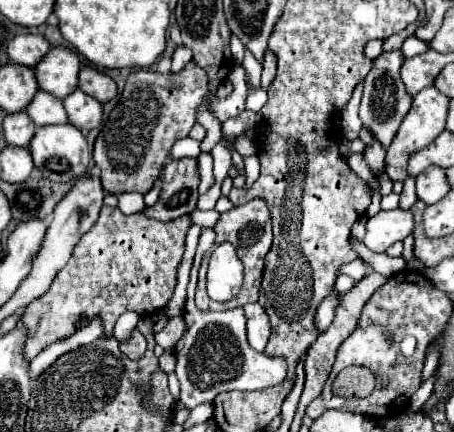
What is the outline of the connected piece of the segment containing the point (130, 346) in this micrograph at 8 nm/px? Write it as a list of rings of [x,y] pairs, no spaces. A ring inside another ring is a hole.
[[[135,329],[129,341],[121,343],[119,347],[129,359],[140,359],[146,351],[147,342],[139,330]]]

